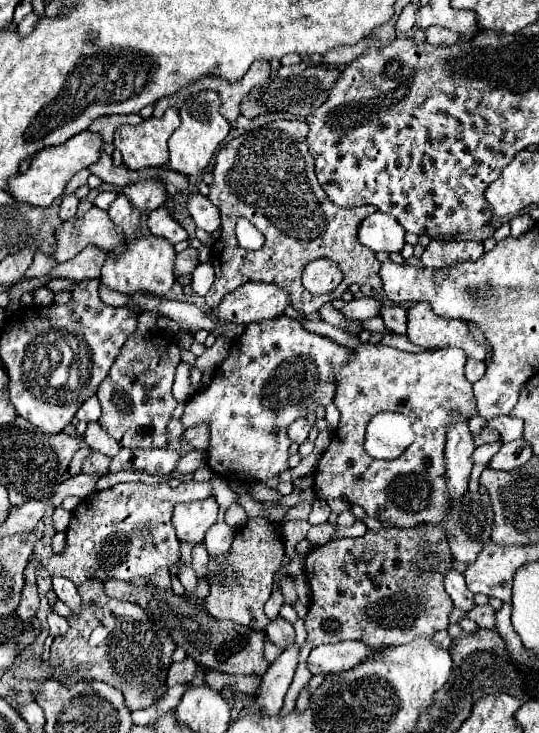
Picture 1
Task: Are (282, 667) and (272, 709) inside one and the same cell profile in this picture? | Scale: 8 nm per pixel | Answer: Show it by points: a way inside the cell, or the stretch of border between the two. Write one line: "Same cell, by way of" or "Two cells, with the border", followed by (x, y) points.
Same cell, by way of (270, 680)

